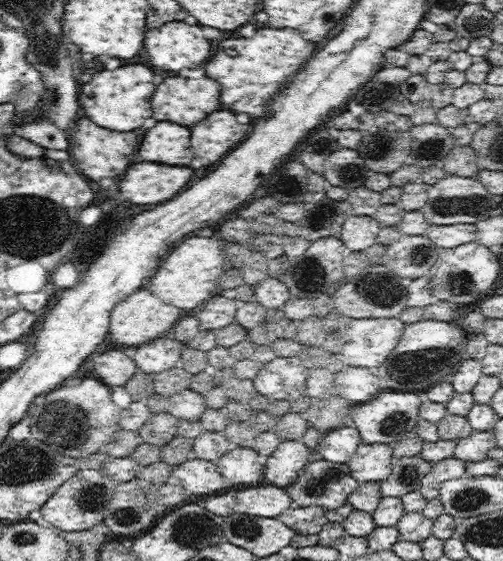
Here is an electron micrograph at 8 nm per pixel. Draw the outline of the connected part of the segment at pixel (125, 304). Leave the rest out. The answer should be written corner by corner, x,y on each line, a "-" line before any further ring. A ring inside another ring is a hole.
140,290
140,292
134,292
132,296
128,296
126,300
122,300
120,304
116,304
110,318
112,318
109,324
110,332
112,332
114,340
118,344
137,348
158,339
163,332
170,331
180,318
180,310
168,304
162,304
148,290

